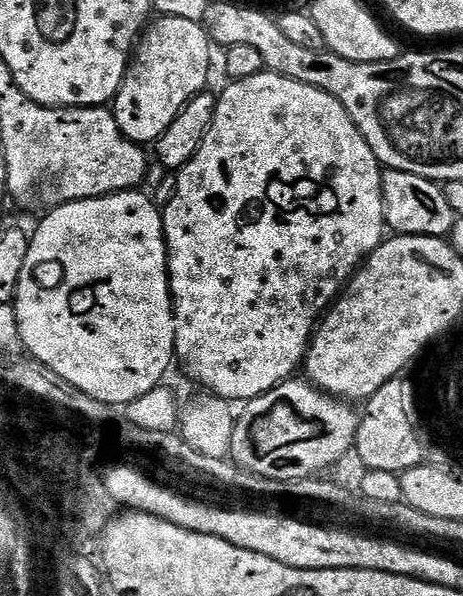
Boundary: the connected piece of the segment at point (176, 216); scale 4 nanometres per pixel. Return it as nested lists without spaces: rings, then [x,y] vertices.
[[[266,72],[259,76],[247,76],[247,80],[239,80],[238,82],[230,81],[229,87],[225,91],[220,91],[217,99],[217,107],[215,108],[215,120],[211,120],[211,128],[207,132],[207,136],[203,136],[203,144],[199,148],[199,152],[195,152],[195,156],[185,167],[176,171],[177,187],[173,190],[173,199],[166,206],[163,206],[163,217],[165,219],[165,247],[169,253],[169,291],[173,294],[173,315],[175,316],[175,340],[177,341],[176,361],[181,362],[181,366],[198,382],[201,386],[206,386],[210,395],[219,398],[228,398],[234,404],[244,404],[251,398],[258,398],[259,395],[273,390],[281,382],[288,382],[294,377],[296,370],[302,369],[305,361],[305,353],[309,350],[309,343],[313,341],[314,333],[329,307],[337,301],[339,295],[344,291],[347,283],[352,279],[355,271],[368,259],[369,255],[377,251],[378,246],[385,241],[387,237],[387,227],[385,224],[385,209],[383,208],[383,188],[381,187],[382,165],[378,162],[375,152],[371,152],[371,148],[367,144],[367,140],[363,140],[363,136],[359,132],[359,128],[355,128],[355,124],[351,120],[351,116],[347,116],[347,112],[343,108],[343,104],[339,104],[339,100],[335,96],[331,96],[327,92],[323,92],[319,88],[311,88],[311,84],[299,84],[299,80],[291,80],[282,74],[274,74]]]

